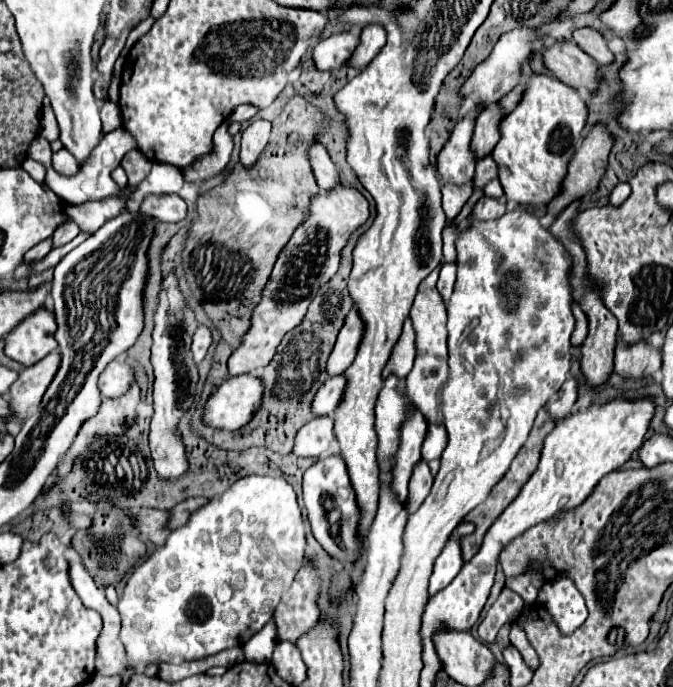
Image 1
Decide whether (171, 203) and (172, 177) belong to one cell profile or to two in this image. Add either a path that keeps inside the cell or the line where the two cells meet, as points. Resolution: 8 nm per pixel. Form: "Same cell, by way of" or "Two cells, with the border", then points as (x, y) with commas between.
Two cells, with the border (139, 211), (141, 203), (147, 195), (162, 195), (167, 193), (179, 194)

